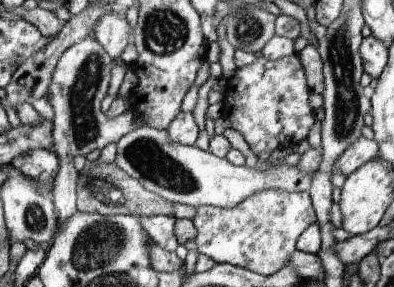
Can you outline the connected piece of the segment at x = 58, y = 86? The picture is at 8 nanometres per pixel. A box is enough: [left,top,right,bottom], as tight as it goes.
[47,35,132,230]

